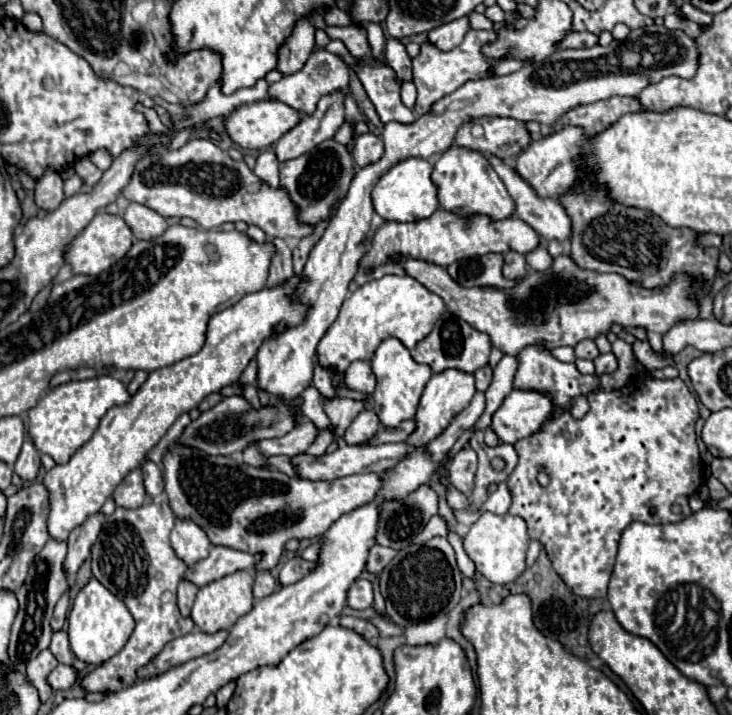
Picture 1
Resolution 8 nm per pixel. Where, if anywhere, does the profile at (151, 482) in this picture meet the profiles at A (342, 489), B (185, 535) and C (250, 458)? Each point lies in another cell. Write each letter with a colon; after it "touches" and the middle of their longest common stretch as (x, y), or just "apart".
A: touches (163, 480)
B: apart
C: apart

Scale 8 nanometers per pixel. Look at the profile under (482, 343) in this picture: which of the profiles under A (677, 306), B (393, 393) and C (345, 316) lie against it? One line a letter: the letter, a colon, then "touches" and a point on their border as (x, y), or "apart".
A: touches (470, 325)
B: touches (419, 362)
C: touches (430, 331)

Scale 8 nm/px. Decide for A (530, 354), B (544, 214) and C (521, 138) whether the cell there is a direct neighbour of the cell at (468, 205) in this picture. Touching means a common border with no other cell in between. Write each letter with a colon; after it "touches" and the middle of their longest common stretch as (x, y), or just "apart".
A: apart
B: touches (503, 183)
C: touches (470, 149)

